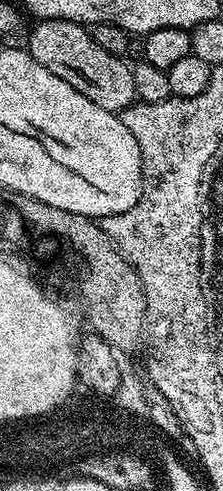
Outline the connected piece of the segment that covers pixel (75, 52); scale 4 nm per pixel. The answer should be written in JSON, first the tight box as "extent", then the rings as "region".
{"extent":[27,19,138,114],"region":[[[41,19],[33,25],[27,36],[27,52],[33,56],[35,63],[43,63],[51,75],[59,75],[63,83],[71,83],[79,95],[87,95],[91,103],[99,103],[107,111],[120,114],[121,110],[129,108],[138,100],[135,89],[135,79],[133,70],[129,65],[125,66],[120,56],[104,50],[92,37],[90,30],[84,25],[77,25],[73,21],[64,21],[63,19],[51,19],[50,21]]]}

